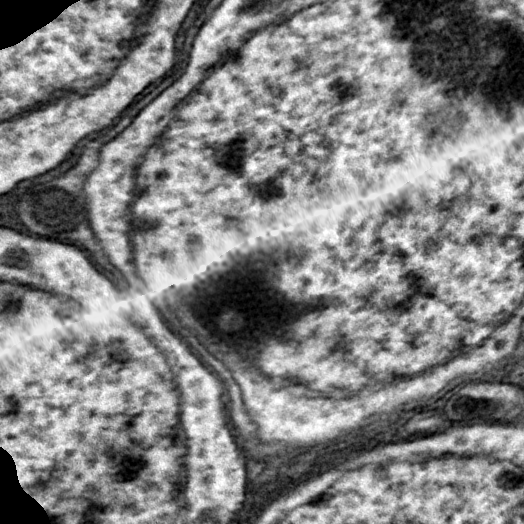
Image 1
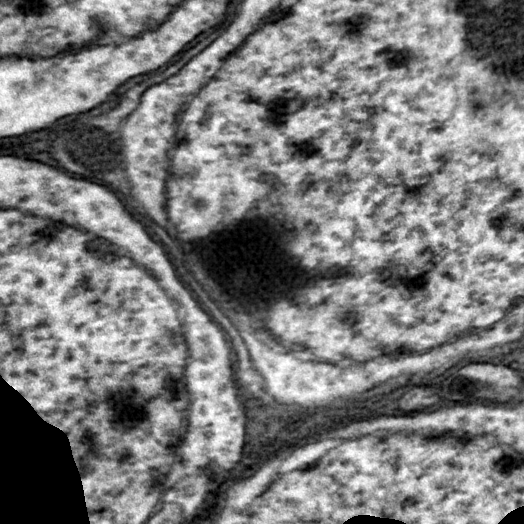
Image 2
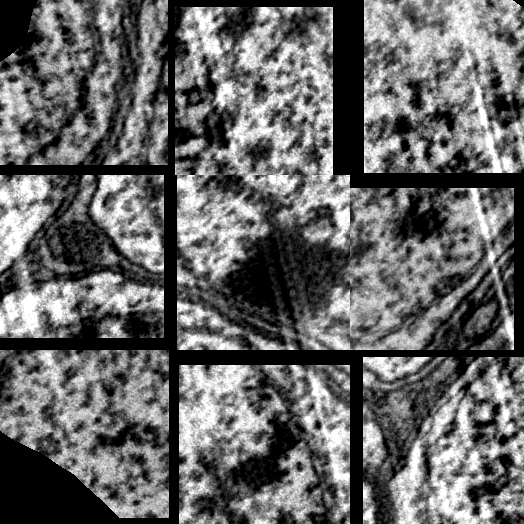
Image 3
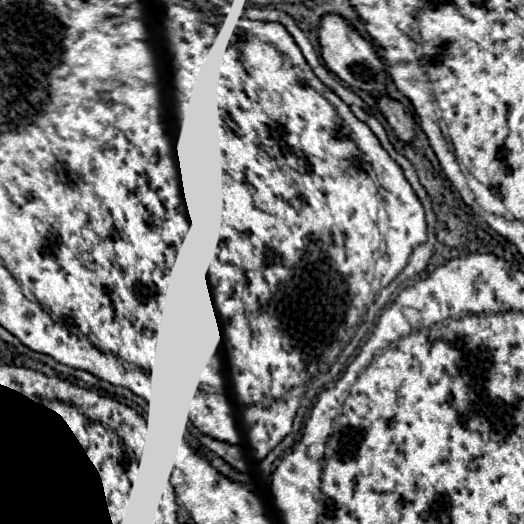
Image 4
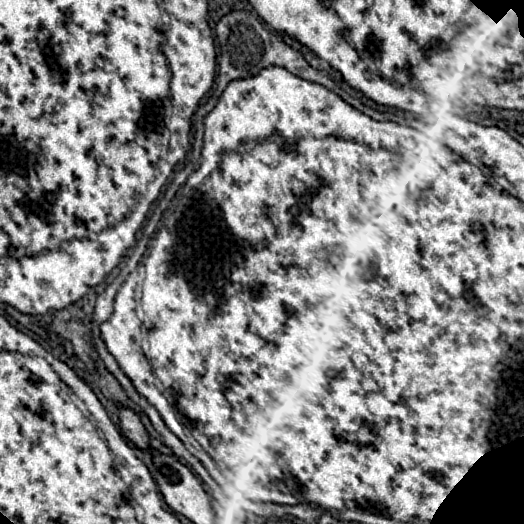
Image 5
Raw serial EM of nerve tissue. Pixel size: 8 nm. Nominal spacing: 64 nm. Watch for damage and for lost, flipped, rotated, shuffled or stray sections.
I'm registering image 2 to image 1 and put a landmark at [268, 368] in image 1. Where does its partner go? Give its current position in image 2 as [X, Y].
[277, 331]

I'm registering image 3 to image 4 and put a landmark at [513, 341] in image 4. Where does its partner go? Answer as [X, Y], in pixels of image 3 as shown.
[293, 495]

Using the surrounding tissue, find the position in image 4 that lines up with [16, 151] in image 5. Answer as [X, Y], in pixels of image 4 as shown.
[486, 417]

